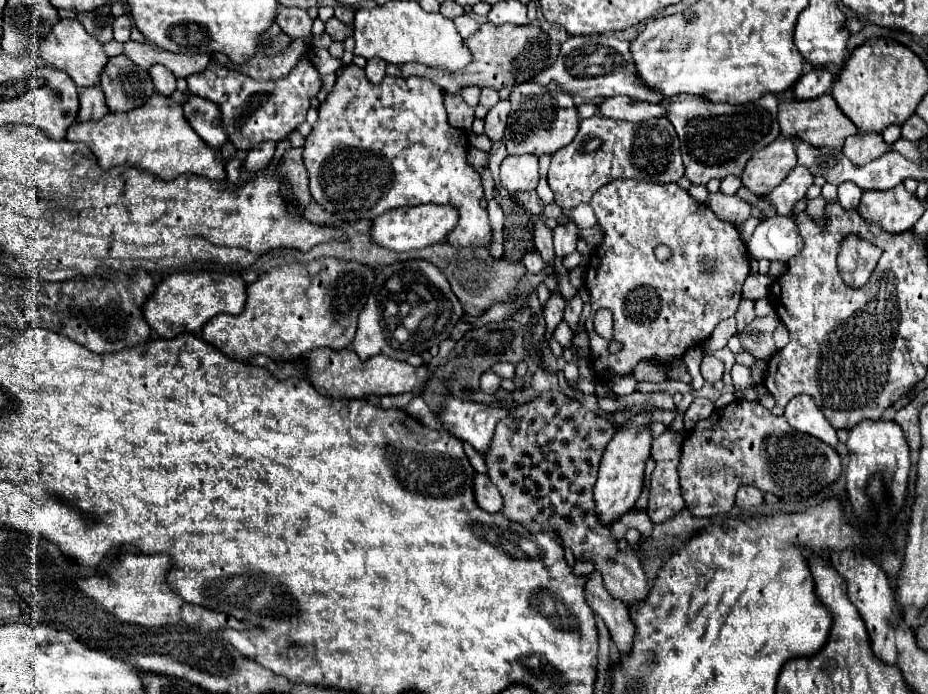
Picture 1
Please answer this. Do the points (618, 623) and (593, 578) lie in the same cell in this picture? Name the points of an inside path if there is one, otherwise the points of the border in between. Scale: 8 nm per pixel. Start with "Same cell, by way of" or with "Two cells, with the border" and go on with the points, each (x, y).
Same cell, by way of (619, 622), (613, 605)

